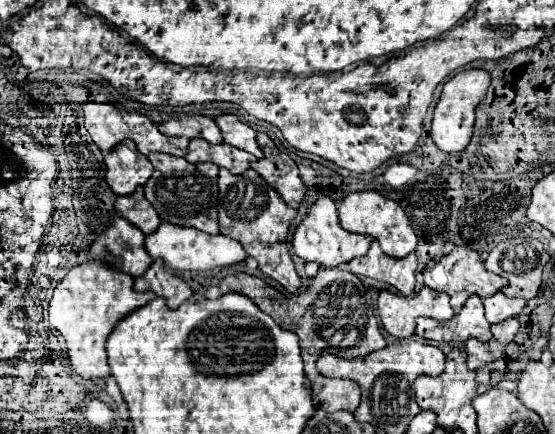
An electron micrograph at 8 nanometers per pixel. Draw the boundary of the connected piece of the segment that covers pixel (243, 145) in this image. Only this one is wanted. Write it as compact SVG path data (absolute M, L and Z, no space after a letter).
M233 113L217 115L215 123L221 129L225 143L229 143L233 147L239 147L243 151L249 151L251 155L255 155L259 159L263 157L263 151L259 149L259 145L255 141L255 129L249 127L249 125L245 125L245 123L241 123L237 119L237 115L233 115Z

